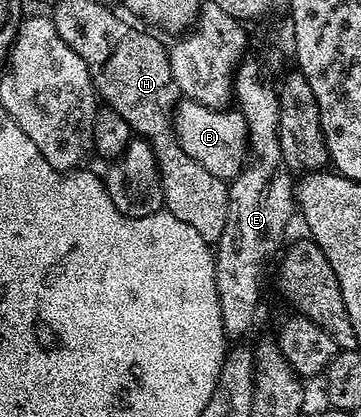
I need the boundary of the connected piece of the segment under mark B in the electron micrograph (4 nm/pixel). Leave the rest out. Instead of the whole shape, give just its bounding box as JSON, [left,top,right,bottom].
[173,98,249,181]

